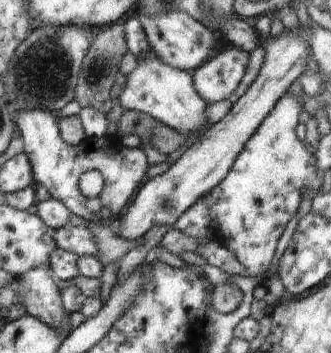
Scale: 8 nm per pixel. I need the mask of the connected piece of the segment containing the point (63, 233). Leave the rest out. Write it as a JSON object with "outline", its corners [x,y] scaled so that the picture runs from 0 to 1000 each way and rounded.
{"outline":[[[260,632],[230,643],[166,652],[163,680],[172,700],[224,717],[233,728],[272,722],[293,731],[296,700],[284,666],[263,649]]]}

